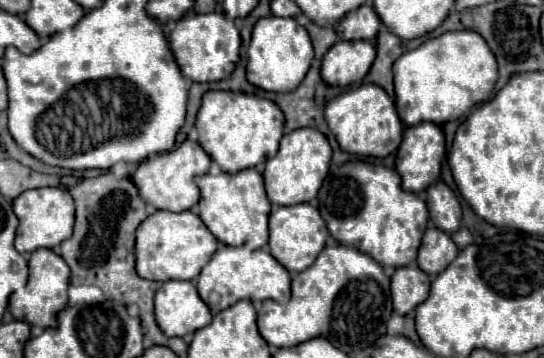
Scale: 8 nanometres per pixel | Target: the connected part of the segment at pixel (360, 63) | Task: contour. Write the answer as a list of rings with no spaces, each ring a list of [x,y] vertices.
[[[340,41],[322,59],[322,79],[328,85],[346,87],[364,79],[376,59],[372,41]]]

